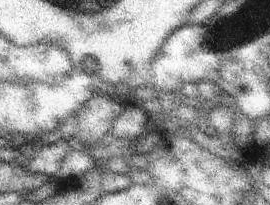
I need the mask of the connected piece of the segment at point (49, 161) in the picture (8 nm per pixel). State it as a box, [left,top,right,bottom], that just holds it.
[28,139,72,177]

